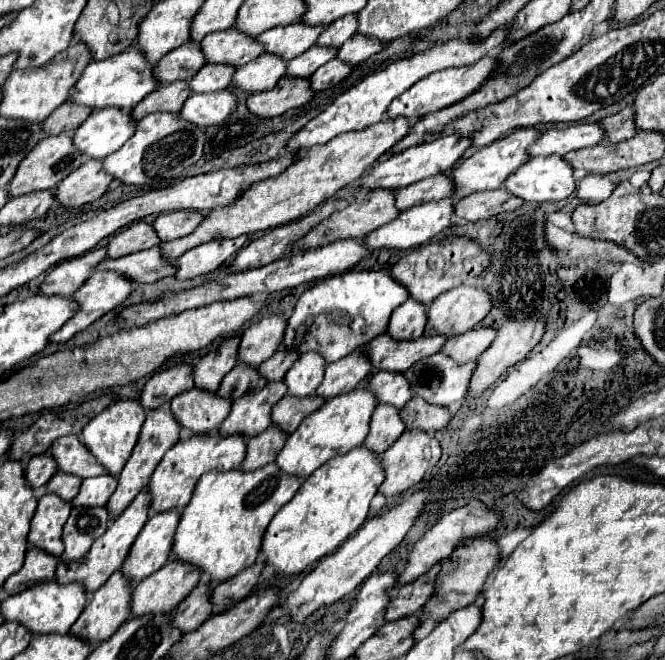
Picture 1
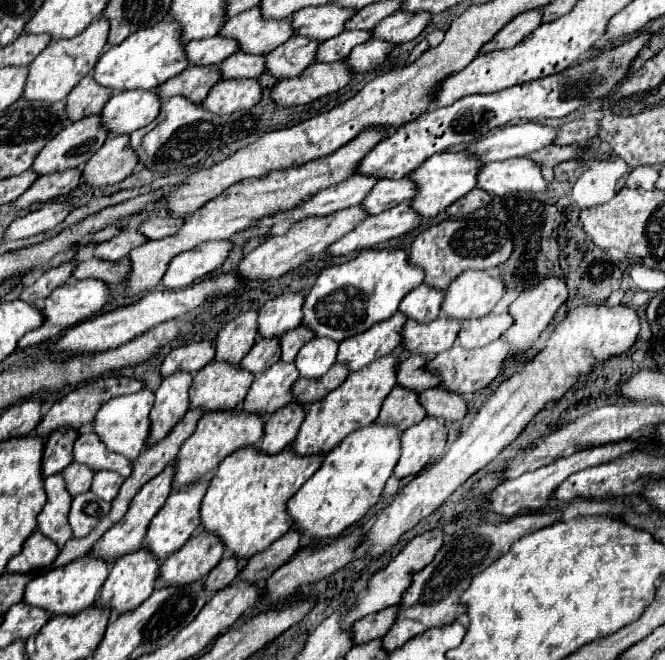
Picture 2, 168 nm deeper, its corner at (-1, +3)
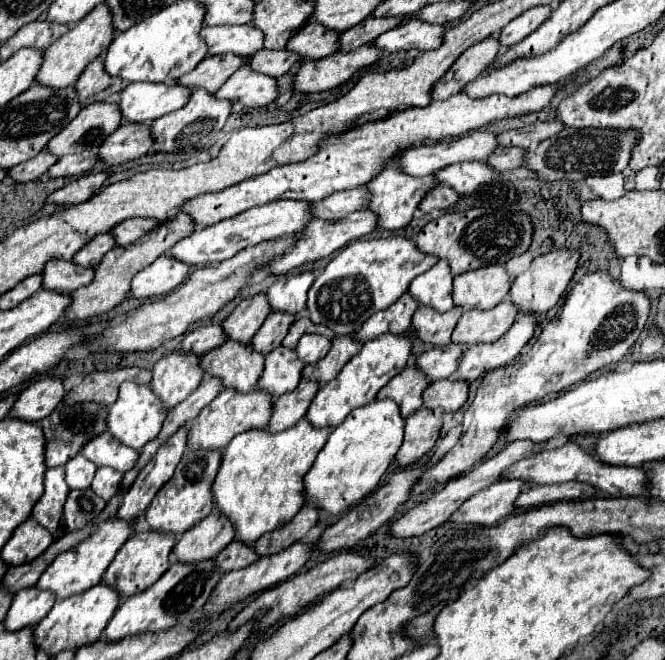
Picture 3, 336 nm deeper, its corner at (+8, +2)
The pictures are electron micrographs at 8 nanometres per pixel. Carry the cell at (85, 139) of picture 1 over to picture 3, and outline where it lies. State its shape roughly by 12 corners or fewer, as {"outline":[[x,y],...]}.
{"outline":[[131,83],[121,91],[127,121],[149,123],[185,107],[193,89]]}

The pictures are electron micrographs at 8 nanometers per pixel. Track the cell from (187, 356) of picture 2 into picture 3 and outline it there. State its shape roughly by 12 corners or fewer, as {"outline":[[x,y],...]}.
{"outline":[[201,325],[183,339],[183,351],[205,355],[227,341],[223,325]]}

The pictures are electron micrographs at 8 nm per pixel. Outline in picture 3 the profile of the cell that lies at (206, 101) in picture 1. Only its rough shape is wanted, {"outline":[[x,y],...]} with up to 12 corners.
{"outline":[[245,65],[215,95],[263,107],[277,99],[277,79]]}

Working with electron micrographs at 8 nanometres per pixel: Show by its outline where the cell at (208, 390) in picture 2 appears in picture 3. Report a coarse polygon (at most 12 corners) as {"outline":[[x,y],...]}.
{"outline":[[227,341],[201,357],[205,377],[247,393],[263,373],[265,355]]}

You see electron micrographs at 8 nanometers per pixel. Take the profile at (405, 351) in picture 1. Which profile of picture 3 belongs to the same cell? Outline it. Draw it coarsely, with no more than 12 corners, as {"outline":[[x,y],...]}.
{"outline":[[421,305],[413,327],[421,341],[451,343],[463,309],[447,313]]}

